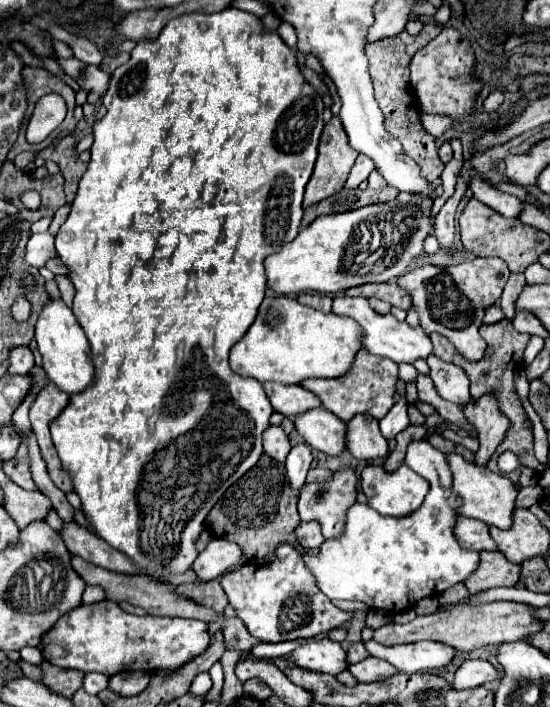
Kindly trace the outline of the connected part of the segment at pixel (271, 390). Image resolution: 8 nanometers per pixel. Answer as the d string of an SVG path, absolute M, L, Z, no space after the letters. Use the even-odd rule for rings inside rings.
M264 383L266 395L274 407L274 411L290 417L300 415L310 409L316 409L322 405L322 401L304 387L286 387L282 383Z

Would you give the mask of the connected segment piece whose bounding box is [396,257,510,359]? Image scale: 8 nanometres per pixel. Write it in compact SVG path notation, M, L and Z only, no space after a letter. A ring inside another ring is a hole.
M476 257L450 267L422 265L404 277L398 277L396 283L412 295L414 307L420 315L420 325L426 333L440 333L448 337L468 359L482 359L486 347L478 329L484 325L484 311L500 299L508 277L510 269L502 259Z

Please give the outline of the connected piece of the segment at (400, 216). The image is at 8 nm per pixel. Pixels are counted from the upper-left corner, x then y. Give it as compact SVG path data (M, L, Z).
M400 193L398 199L392 203L368 205L346 213L320 215L314 219L312 225L304 227L294 241L286 243L278 253L264 259L268 287L278 295L296 297L300 293L340 293L364 283L392 281L402 275L424 251L424 237L434 231L434 227L430 225L430 207L430 199L418 199L418 195Z

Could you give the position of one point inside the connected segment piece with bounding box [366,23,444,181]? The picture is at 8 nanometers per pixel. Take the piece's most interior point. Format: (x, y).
(389, 58)

